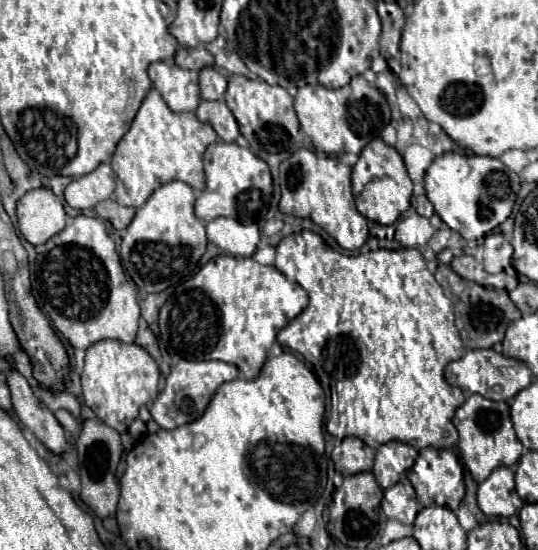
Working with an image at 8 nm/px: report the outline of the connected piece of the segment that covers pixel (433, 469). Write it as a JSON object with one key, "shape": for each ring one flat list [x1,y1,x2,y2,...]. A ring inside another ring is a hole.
{"shape":[[433,447,421,449,415,467,409,471,409,481,413,483,416,498,423,507,437,505,457,511,466,492,463,485,463,467,459,459,453,455,453,451,449,449,433,449]]}

